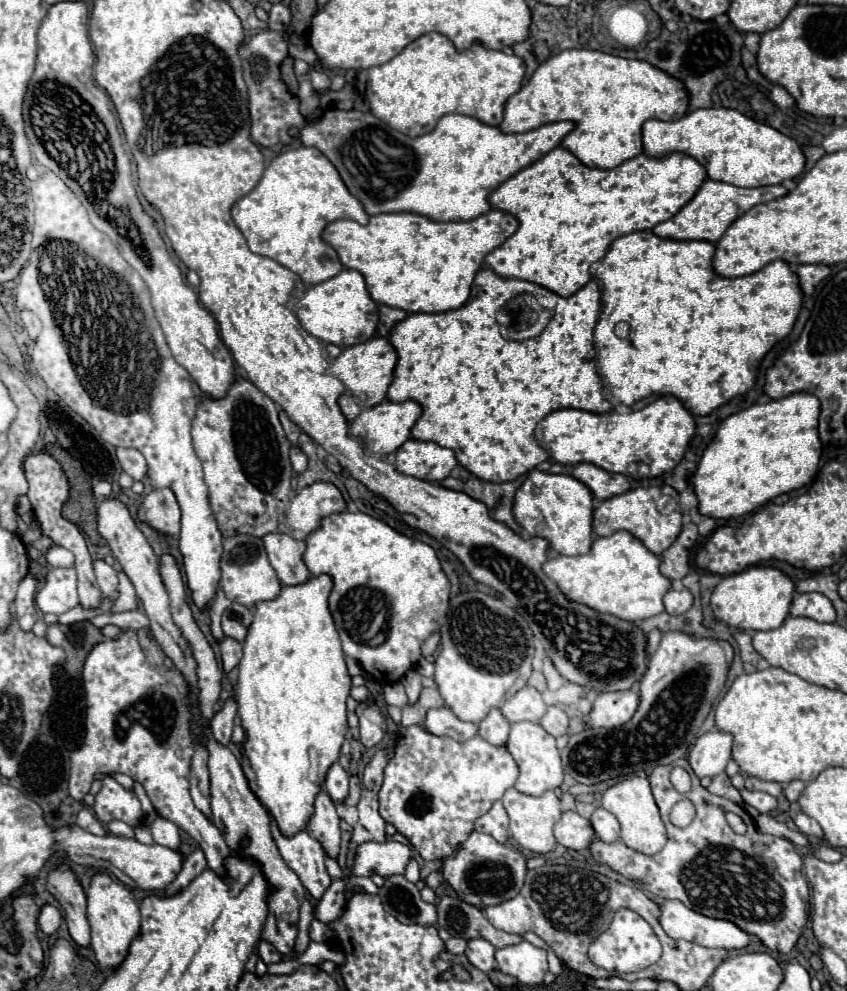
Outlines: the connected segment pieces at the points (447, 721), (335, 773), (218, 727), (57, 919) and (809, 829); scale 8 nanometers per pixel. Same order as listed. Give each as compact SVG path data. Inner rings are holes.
M448 707L430 709L426 713L424 729L438 737L452 737L456 741L466 741L478 733L478 727L474 723L460 721Z
M334 763L326 775L324 783L326 793L334 803L344 803L348 797L348 773L340 767L340 763Z
M230 697L230 699L226 699L224 707L212 717L210 725L212 725L212 733L214 733L216 741L220 741L220 743L230 743L236 709L238 709L238 705L236 705L234 697Z
M44 905L42 911L40 911L40 917L38 917L40 929L42 929L46 935L52 935L52 933L58 931L60 923L62 923L60 911L58 911L54 905Z
M798 813L798 817L794 819L794 823L798 825L798 829L800 829L804 835L814 835L814 837L822 837L822 839L824 839L822 827L820 827L812 817L808 817L808 815L804 815L804 813Z

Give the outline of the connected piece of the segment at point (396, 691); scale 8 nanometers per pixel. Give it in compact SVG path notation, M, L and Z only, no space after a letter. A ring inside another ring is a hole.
M390 683L384 687L384 697L386 697L386 703L388 705L398 705L398 707L404 707L408 703L408 697L404 693L404 687L402 683Z

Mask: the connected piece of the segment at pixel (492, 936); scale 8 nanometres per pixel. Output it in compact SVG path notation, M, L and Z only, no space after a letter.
M442 897L442 901L438 903L438 927L446 929L452 937L462 937L466 941L482 937L490 941L496 949L516 945L524 939L522 935L512 935L496 929L484 917L482 909L452 897Z

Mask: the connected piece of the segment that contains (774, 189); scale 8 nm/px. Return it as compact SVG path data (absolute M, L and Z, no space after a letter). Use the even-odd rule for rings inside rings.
M706 179L702 183L702 187L698 189L698 193L668 221L658 223L652 233L662 237L662 239L674 239L674 241L684 241L684 239L696 239L696 241L708 241L708 243L716 243L722 233L748 209L752 209L758 203L766 203L772 199L778 199L782 195L786 195L788 191L782 185L772 185L772 187L756 187L756 189L742 189L730 183L722 183L722 181L712 181Z

